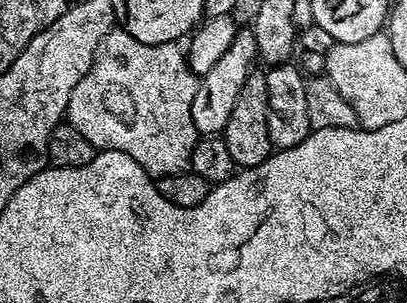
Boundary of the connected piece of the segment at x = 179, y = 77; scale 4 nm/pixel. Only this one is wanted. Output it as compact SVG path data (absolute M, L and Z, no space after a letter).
M122 30L108 32L100 43L96 61L90 70L74 86L66 113L67 123L72 124L98 150L118 150L130 154L134 162L141 164L153 178L183 172L191 165L192 151L198 139L194 118L190 118L190 106L194 106L194 94L198 77L188 69L188 57L179 43L147 44L130 38Z

